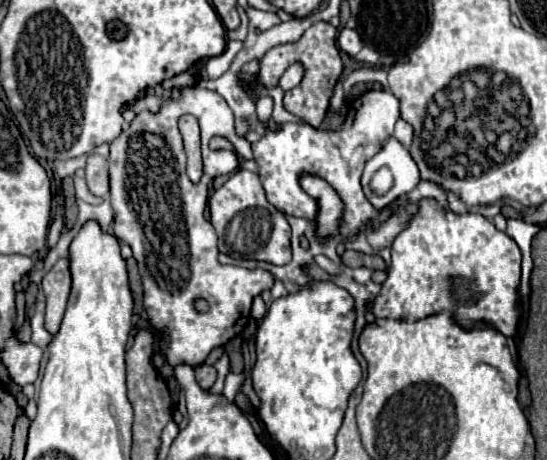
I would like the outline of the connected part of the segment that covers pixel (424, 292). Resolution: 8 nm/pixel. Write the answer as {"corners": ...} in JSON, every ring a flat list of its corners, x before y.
{"corners":[[422,199,418,213,392,243,392,263,388,273,390,279,384,281,382,291,372,305,372,313,376,317,422,319,442,311,452,313,464,327,470,327,480,319,496,327,506,337,515,333,520,249,514,239,504,231,498,231,480,213,458,215,440,207,436,199]]}

